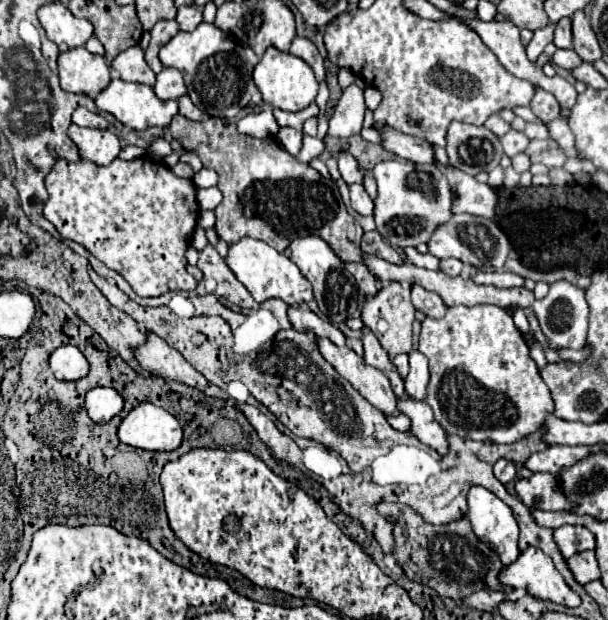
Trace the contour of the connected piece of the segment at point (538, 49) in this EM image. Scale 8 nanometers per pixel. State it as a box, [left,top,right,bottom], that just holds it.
[526,25,554,61]

